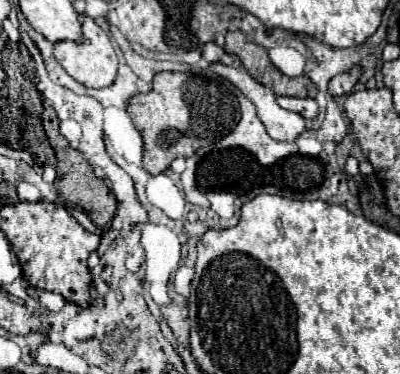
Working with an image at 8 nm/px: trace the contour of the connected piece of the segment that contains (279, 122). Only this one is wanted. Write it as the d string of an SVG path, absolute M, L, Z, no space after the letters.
M211 64L211 70L227 78L231 84L235 84L257 106L257 114L271 138L289 142L289 140L295 140L305 130L305 120L299 118L299 114L295 112L283 110L277 104L273 90L255 82L247 74L247 70L225 66L225 64Z

